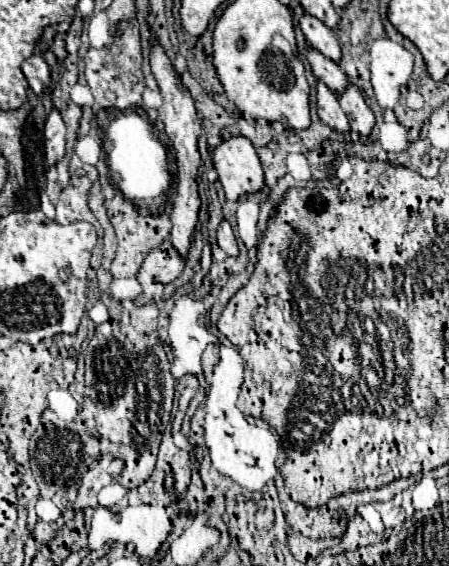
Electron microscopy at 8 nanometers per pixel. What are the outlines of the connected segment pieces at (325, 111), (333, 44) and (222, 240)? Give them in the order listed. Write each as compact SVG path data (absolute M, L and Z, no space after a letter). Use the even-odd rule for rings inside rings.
M317 83L317 115L319 119L323 119L323 123L327 123L333 131L339 133L347 133L349 131L349 121L345 111L341 109L337 95L331 93L327 89L325 83Z
M303 15L299 21L299 27L305 33L305 39L313 49L321 51L327 59L339 63L341 45L335 37L335 31L331 31L327 25L323 25L319 19L315 19L311 15Z
M221 221L219 229L217 229L217 241L219 241L219 247L231 255L231 257L237 257L239 255L239 247L237 247L237 241L235 241L235 235L233 235L233 229L229 225L229 221Z

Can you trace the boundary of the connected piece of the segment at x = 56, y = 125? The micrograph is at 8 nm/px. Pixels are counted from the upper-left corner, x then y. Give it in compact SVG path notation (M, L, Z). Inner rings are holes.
M53 109L45 123L45 159L47 165L55 165L65 155L65 123L57 109Z

